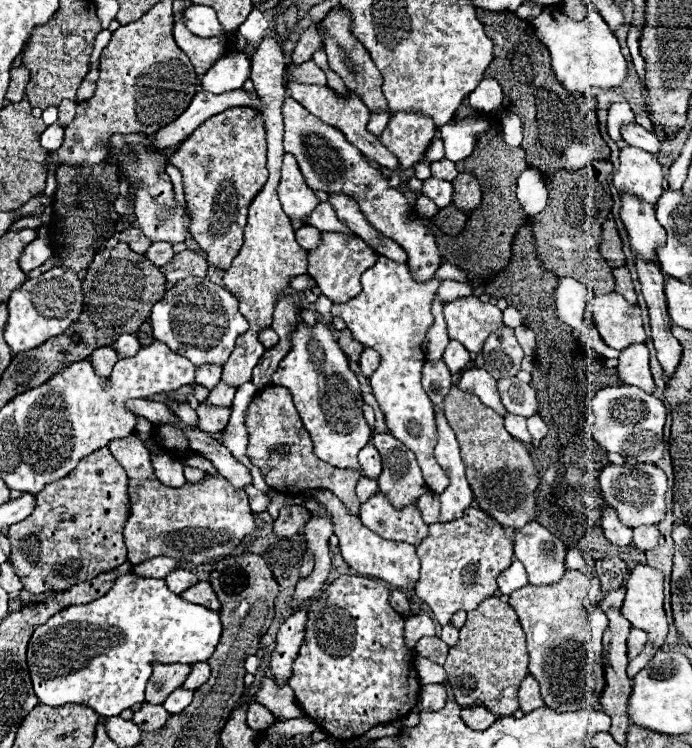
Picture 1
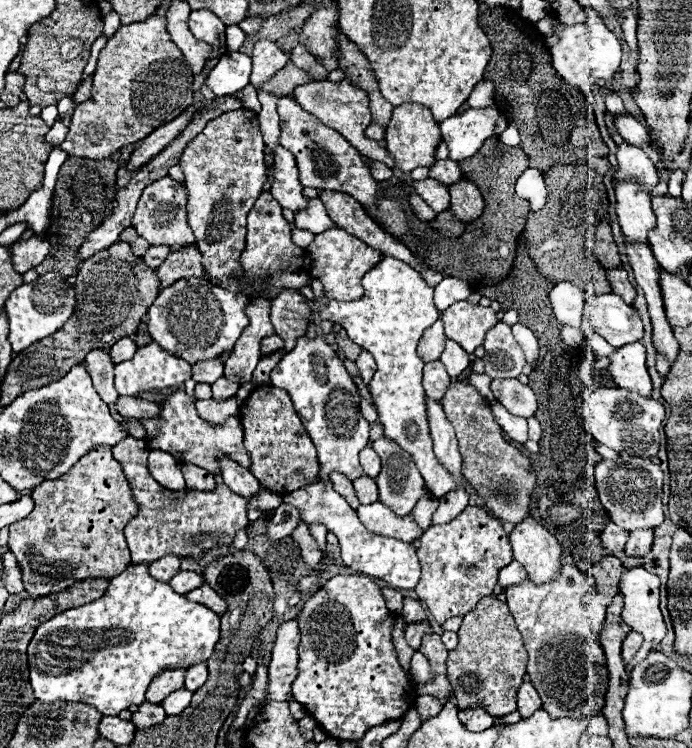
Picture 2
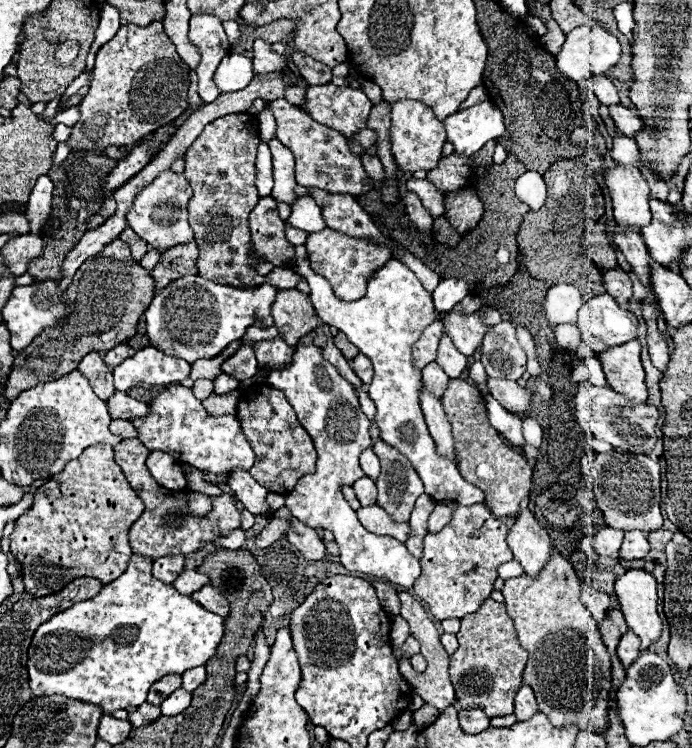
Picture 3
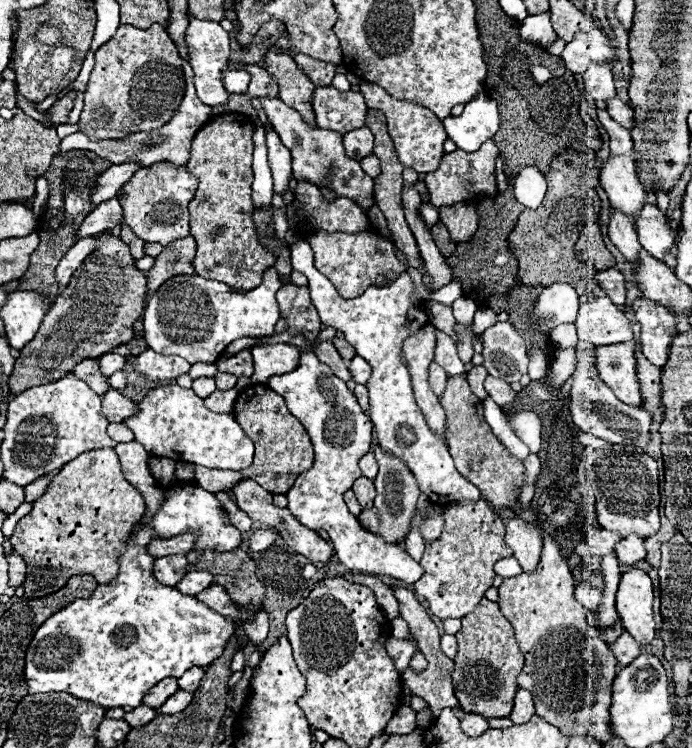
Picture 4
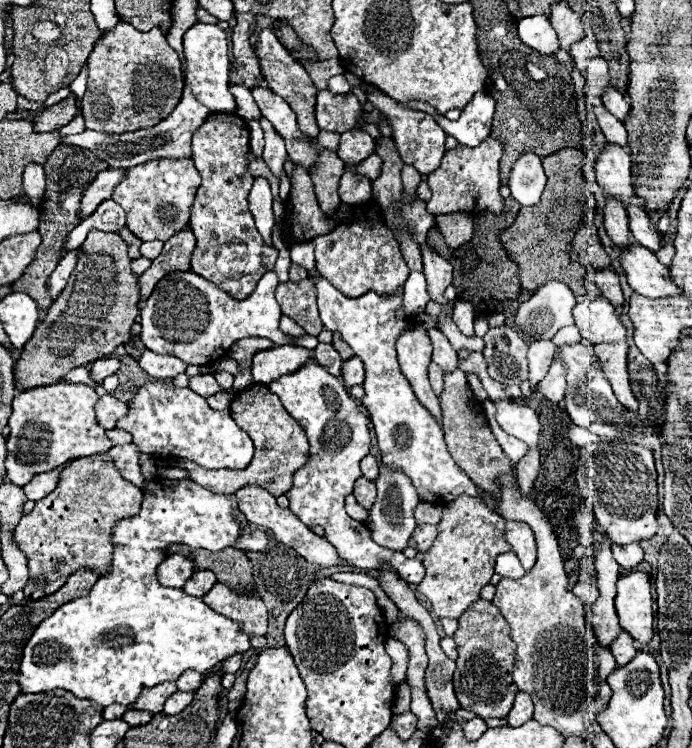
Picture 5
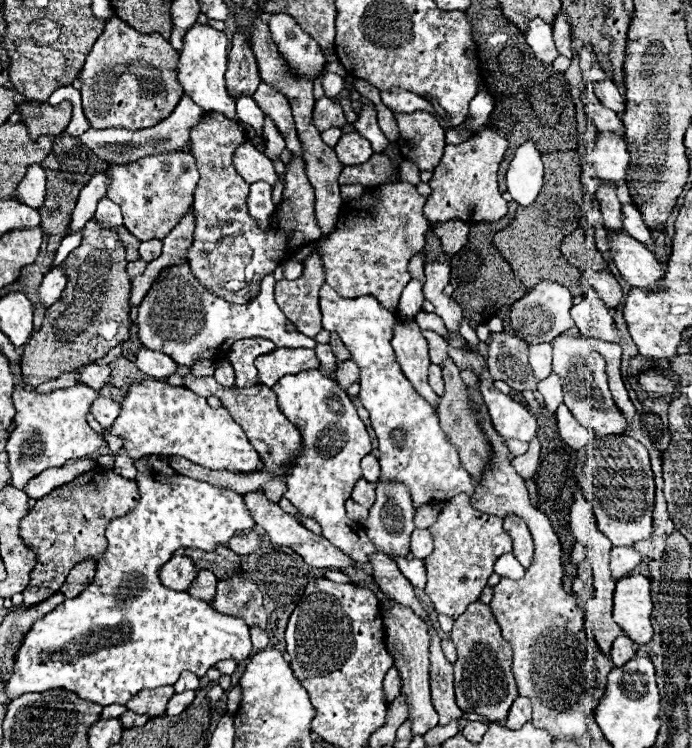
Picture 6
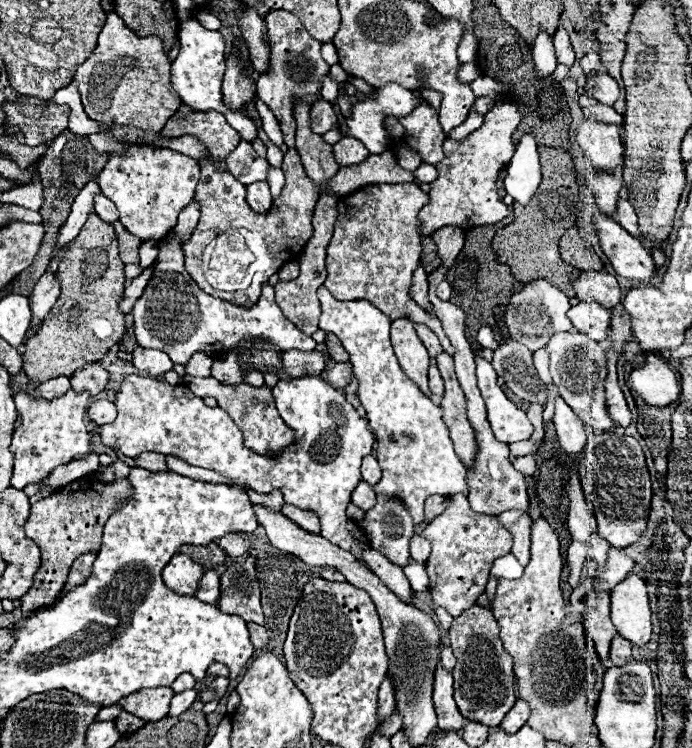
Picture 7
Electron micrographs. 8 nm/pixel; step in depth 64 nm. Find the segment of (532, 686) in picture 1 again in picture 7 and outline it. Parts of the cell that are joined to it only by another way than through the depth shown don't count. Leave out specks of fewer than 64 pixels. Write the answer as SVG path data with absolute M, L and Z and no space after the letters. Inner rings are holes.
M516 700L516 704L506 714L506 718L502 720L500 726L506 732L518 732L518 728L522 728L522 724L526 724L528 716L530 716L530 704L524 700Z

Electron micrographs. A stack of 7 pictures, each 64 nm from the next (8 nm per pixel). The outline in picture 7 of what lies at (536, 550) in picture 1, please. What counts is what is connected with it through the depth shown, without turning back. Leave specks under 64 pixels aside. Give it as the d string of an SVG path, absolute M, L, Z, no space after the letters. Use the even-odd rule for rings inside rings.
M510 510L510 512L502 512L498 520L512 534L514 540L512 554L518 558L522 566L526 566L530 560L530 526L532 526L530 516L520 510Z

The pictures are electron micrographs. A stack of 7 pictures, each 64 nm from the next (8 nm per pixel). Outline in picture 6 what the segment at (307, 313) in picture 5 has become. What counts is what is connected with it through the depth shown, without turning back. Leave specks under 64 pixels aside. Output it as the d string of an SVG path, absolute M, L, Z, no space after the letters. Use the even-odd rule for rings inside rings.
M314 242L314 252L308 260L304 260L304 274L296 280L278 280L276 282L276 304L280 306L280 310L286 314L288 320L292 320L298 328L298 332L314 338L322 326L320 326L320 308L318 308L318 290L324 284L324 268L316 250L316 242Z

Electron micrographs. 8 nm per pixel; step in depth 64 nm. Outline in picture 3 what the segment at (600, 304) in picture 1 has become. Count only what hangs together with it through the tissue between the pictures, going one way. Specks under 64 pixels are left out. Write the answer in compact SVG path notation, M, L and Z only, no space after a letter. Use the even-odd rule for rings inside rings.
M594 296L578 314L578 328L582 336L596 336L608 346L620 346L638 336L638 318L622 310L620 304L608 296Z

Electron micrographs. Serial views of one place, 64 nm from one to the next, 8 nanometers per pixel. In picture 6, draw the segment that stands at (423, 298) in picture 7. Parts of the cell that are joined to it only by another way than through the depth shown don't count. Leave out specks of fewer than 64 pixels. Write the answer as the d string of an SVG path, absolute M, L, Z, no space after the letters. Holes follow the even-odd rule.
M414 254L410 264L408 264L408 272L414 276L414 278L420 278L424 280L424 254Z

